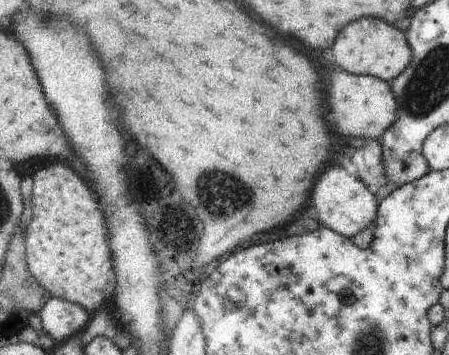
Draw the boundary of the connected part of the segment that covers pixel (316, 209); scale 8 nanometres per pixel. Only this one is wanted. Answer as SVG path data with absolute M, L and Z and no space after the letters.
M339 164L329 168L319 180L315 190L311 192L311 210L309 213L321 225L331 228L334 232L352 238L355 234L365 230L367 226L375 223L379 213L378 202L374 190L367 188L359 179L353 178Z

